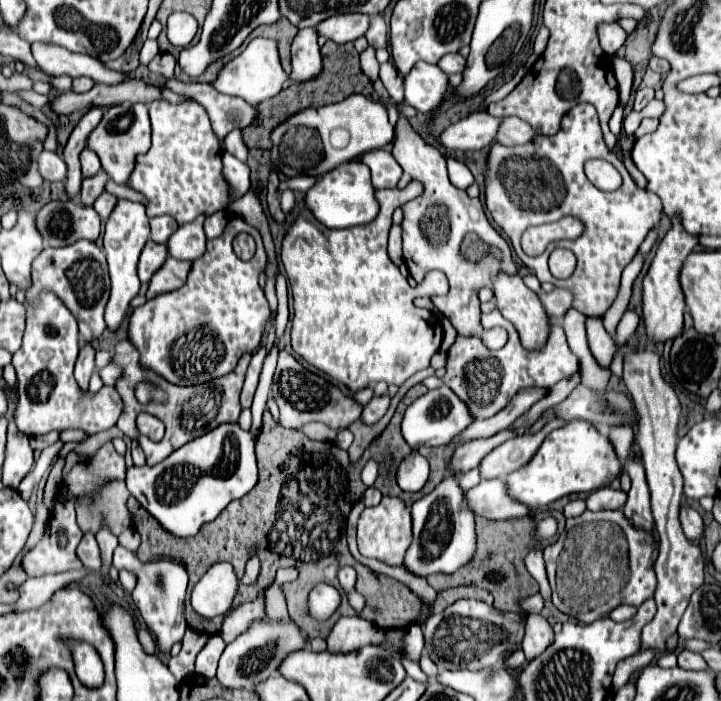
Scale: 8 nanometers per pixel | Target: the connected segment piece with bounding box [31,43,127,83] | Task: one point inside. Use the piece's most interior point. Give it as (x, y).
(54, 60)

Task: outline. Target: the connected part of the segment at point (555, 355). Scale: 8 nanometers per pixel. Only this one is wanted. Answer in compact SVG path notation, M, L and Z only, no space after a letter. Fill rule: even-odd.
M493 309L491 313L483 315L481 323L485 329L505 327L509 333L507 345L503 349L489 351L487 347L483 347L479 339L475 337L467 339L459 335L447 355L447 375L443 377L445 385L451 387L455 395L467 403L471 415L477 419L487 419L493 413L501 411L509 403L509 399L523 387L553 387L557 381L565 379L567 375L579 369L579 361L571 353L563 327L559 325L551 329L551 337L543 351L527 351L521 347L515 327L507 319L503 319L499 309ZM487 359L497 359L497 361L487 361Z

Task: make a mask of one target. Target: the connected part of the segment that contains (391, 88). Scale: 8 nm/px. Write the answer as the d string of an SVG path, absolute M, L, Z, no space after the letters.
M391 61L381 65L381 81L385 89L389 91L391 99L399 103L403 99L403 77L399 75L399 71L395 71L395 65Z

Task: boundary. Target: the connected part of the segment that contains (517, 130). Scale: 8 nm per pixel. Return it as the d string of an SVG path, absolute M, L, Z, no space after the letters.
M507 117L501 127L499 127L499 133L497 133L497 141L503 143L503 145L523 145L523 143L531 143L535 141L539 133L523 119L519 117Z

